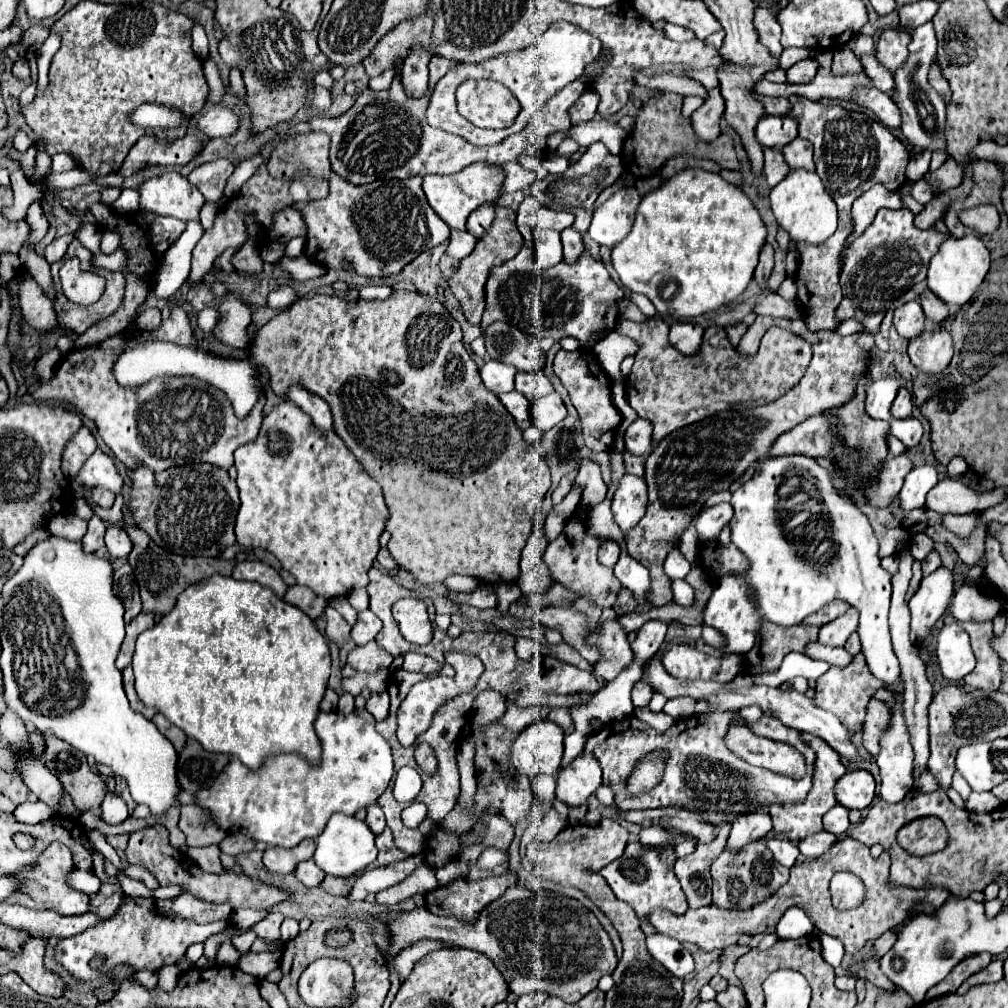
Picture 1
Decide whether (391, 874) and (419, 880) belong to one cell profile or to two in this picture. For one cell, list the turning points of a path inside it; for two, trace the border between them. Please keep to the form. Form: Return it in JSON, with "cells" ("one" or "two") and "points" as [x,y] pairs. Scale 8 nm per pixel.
{"cells":"two","points":[[376,894],[406,879],[406,877],[408,877],[408,875],[411,875],[412,871],[414,871],[414,869],[416,869],[416,867],[423,862]]}

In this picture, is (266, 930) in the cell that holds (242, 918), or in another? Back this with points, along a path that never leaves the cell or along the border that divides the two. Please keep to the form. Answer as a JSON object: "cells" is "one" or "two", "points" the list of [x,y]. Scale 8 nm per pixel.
{"cells":"two","points":[[251,930],[251,928],[254,927],[256,923],[259,923],[260,921],[266,918],[269,911]]}

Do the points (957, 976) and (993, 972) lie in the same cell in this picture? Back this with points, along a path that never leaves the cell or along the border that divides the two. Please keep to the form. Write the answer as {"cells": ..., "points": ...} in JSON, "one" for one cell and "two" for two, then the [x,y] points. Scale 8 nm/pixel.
{"cells":"two","points":[[957,992],[960,985],[968,977],[988,967],[993,960]]}

